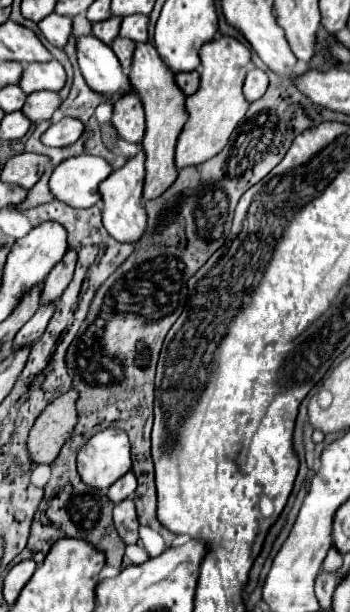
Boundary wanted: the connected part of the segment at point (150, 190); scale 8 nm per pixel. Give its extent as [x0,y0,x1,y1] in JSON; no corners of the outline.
[130,43,186,201]

